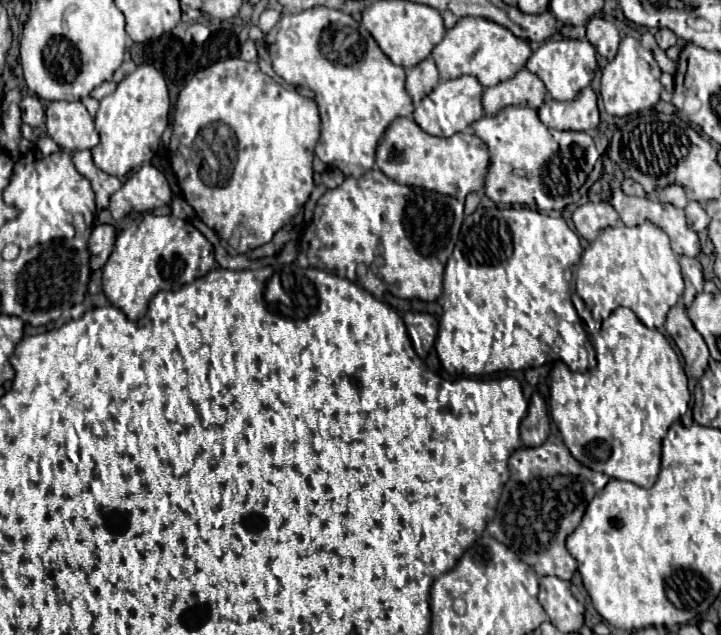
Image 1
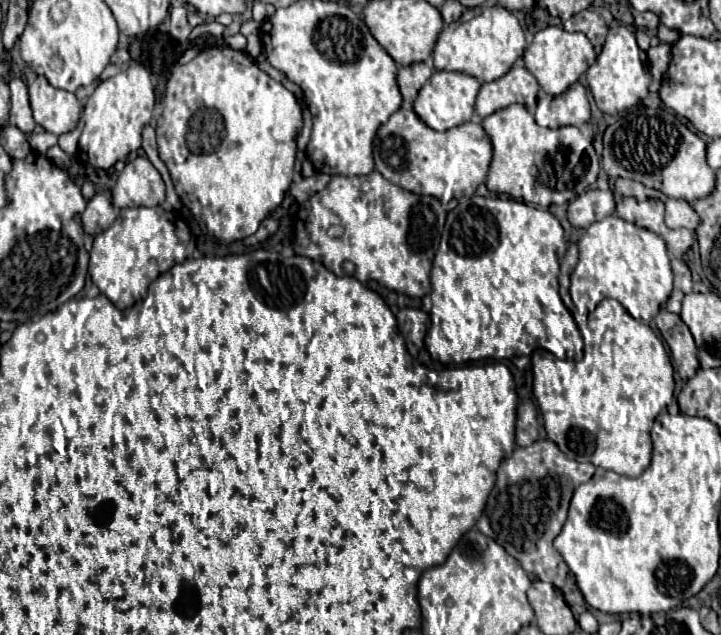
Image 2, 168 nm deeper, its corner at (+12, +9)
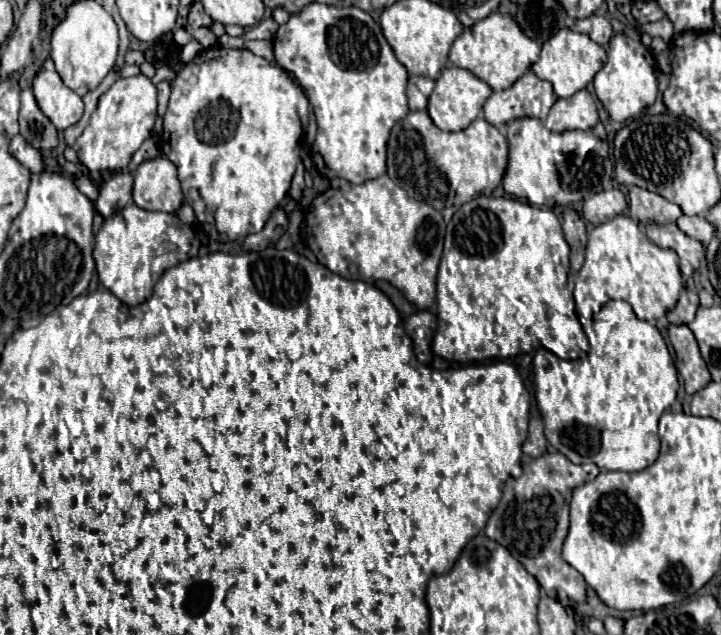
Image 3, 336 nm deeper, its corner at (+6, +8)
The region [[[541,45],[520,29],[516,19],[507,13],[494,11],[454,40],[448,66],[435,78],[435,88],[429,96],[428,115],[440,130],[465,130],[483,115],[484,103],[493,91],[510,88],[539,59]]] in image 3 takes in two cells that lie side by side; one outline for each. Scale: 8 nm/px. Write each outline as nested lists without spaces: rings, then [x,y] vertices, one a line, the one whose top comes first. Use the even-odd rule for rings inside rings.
[[[494,11],[482,20],[475,21],[470,28],[454,40],[448,64],[464,68],[484,80],[493,91],[510,88],[518,78],[539,59],[541,45],[534,42],[520,29],[516,19],[507,13]]]
[[[448,64],[435,78],[435,88],[429,96],[428,115],[440,130],[449,132],[465,130],[475,118],[483,115],[484,103],[492,93],[492,87],[474,76],[472,72]]]

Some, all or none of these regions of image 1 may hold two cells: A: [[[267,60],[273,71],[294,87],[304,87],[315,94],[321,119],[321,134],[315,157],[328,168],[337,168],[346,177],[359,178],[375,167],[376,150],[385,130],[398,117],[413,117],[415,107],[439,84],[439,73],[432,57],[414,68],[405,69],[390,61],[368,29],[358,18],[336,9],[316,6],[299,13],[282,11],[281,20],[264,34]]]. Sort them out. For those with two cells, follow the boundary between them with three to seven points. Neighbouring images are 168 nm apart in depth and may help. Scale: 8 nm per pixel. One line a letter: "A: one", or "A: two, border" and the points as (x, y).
A: two, border (406, 70), (404, 89), (415, 106)

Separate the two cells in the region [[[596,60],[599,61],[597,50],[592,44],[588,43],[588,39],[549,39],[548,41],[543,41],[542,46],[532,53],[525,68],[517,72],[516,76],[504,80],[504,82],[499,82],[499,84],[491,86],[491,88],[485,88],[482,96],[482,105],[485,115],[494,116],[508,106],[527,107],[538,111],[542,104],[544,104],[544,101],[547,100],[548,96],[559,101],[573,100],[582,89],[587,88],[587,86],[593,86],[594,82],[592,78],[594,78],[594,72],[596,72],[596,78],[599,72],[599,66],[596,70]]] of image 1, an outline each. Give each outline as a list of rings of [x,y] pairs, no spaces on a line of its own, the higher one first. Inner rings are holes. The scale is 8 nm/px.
[[[549,39],[543,41],[542,46],[532,53],[525,68],[542,80],[549,97],[559,101],[570,101],[582,89],[593,86],[594,72],[596,78],[599,72],[599,66],[596,70],[596,60],[599,61],[597,50],[588,43],[588,39]]]
[[[522,68],[513,78],[485,88],[482,105],[486,116],[494,116],[508,106],[533,108],[538,111],[547,97],[546,86],[542,80],[527,68]]]

